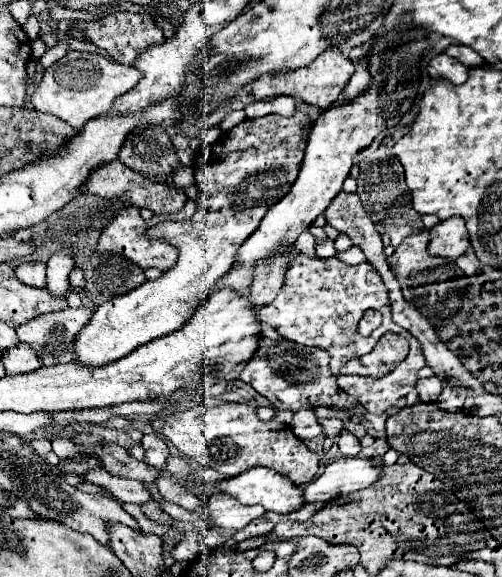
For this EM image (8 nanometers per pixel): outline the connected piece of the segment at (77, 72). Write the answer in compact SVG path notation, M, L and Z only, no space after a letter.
M70 50L64 58L54 62L46 72L42 82L30 96L30 102L36 110L54 114L74 126L76 130L82 128L88 120L108 114L112 110L112 102L130 92L144 74L134 66L122 66L108 60L102 54L90 52L74 52Z

